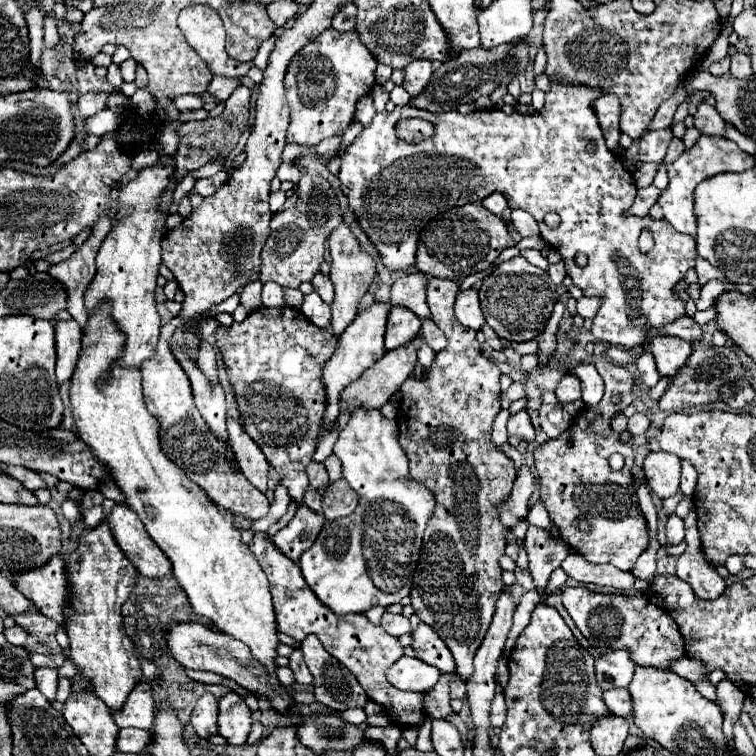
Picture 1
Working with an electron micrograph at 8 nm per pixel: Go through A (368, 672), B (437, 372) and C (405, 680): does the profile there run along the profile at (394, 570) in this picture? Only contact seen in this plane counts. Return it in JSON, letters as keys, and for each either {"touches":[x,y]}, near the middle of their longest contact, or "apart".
{"A":{"touches":[320,599]},"B":{"touches":[421,484]},"C":"apart"}

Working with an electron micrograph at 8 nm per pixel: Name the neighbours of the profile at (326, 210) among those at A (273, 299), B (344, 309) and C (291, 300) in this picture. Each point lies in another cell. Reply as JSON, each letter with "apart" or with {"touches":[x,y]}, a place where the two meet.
{"A":{"touches":[275,282]},"B":{"touches":[331,231]},"C":{"touches":[291,287]}}

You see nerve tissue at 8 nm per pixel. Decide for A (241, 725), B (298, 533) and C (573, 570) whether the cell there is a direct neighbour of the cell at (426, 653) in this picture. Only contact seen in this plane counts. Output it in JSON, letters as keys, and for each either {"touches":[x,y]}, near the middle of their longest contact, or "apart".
{"A":"apart","B":"apart","C":"apart"}

